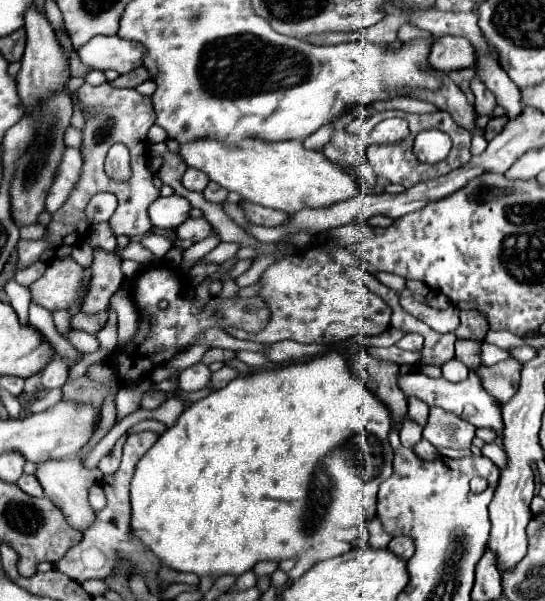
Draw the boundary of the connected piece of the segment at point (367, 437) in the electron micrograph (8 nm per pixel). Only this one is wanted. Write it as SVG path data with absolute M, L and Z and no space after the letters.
M328 351L326 355L314 357L298 365L286 365L286 367L278 367L272 371L258 371L258 373L236 377L224 389L214 391L206 395L204 399L186 407L180 419L170 429L166 429L164 435L158 437L154 447L150 447L150 451L138 461L136 473L132 477L132 487L130 487L132 533L146 547L150 547L160 557L160 561L166 563L168 567L178 569L178 571L192 571L196 575L224 575L224 573L242 575L244 571L252 569L258 561L264 561L264 559L282 561L288 557L298 557L300 553L304 553L316 543L318 535L322 535L328 529L330 511L348 511L348 507L358 509L356 505L348 505L348 501L364 501L366 497L366 515L370 515L374 507L372 511L372 517L374 517L378 485L392 475L394 453L388 443L390 425L392 425L390 409L372 391L368 391L362 385L352 365L338 351Z

